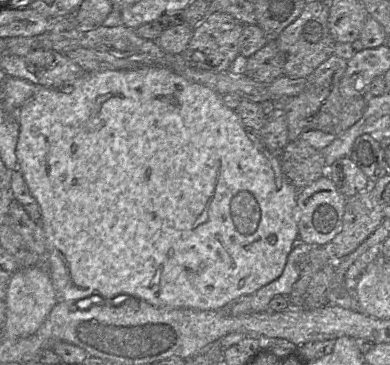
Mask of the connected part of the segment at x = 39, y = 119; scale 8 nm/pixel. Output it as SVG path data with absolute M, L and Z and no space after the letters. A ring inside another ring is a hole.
M145 65L132 70L106 70L101 72L86 72L71 85L61 88L47 88L36 86L34 94L19 108L19 137L16 146L17 168L21 171L32 196L37 200L41 209L40 223L45 233L47 252L45 259L54 288L59 300L67 303L81 303L82 301L111 300L117 296L131 296L144 300L158 308L185 308L193 310L220 310L230 302L254 293L261 287L273 282L281 276L287 258L298 242L297 227L297 191L298 189L284 175L277 153L270 151L262 143L259 133L247 128L239 115L224 105L221 95L212 89L189 81L170 68Z

